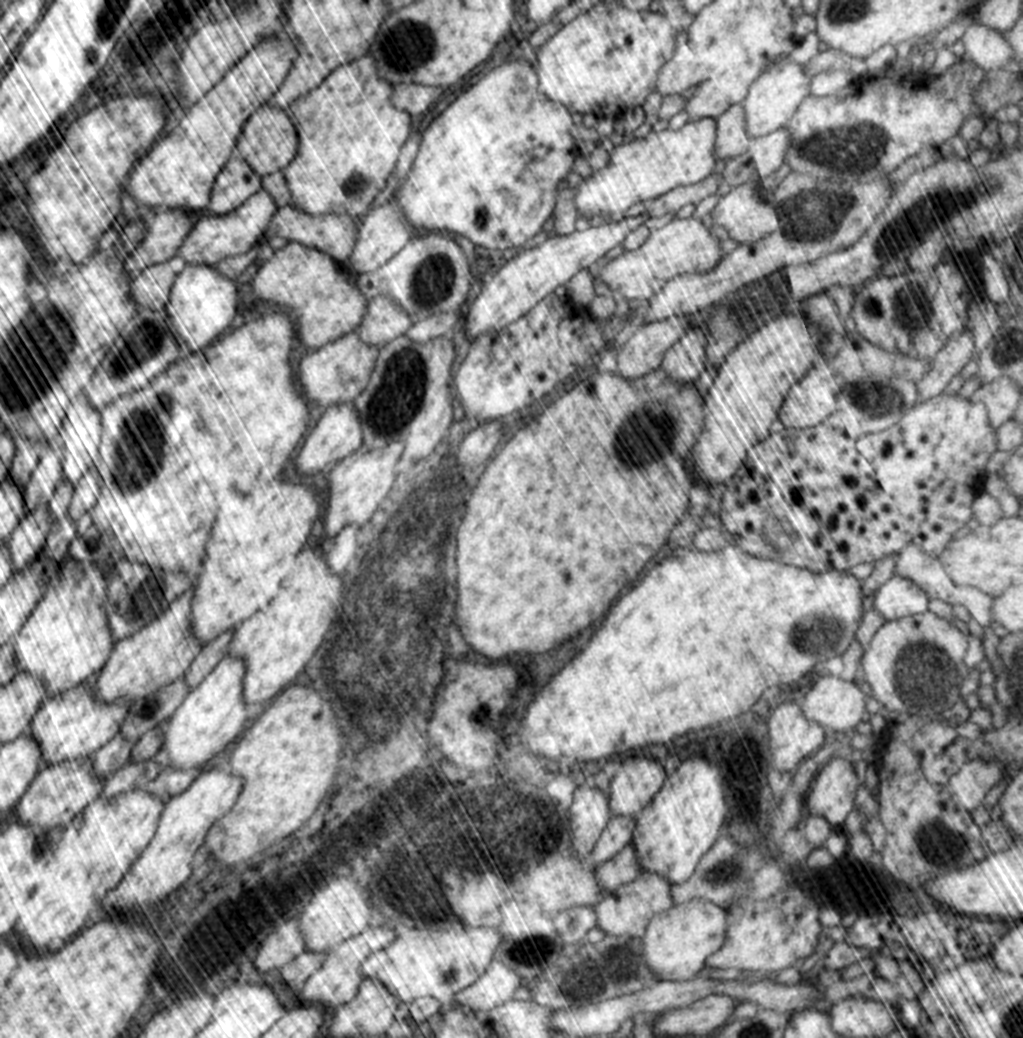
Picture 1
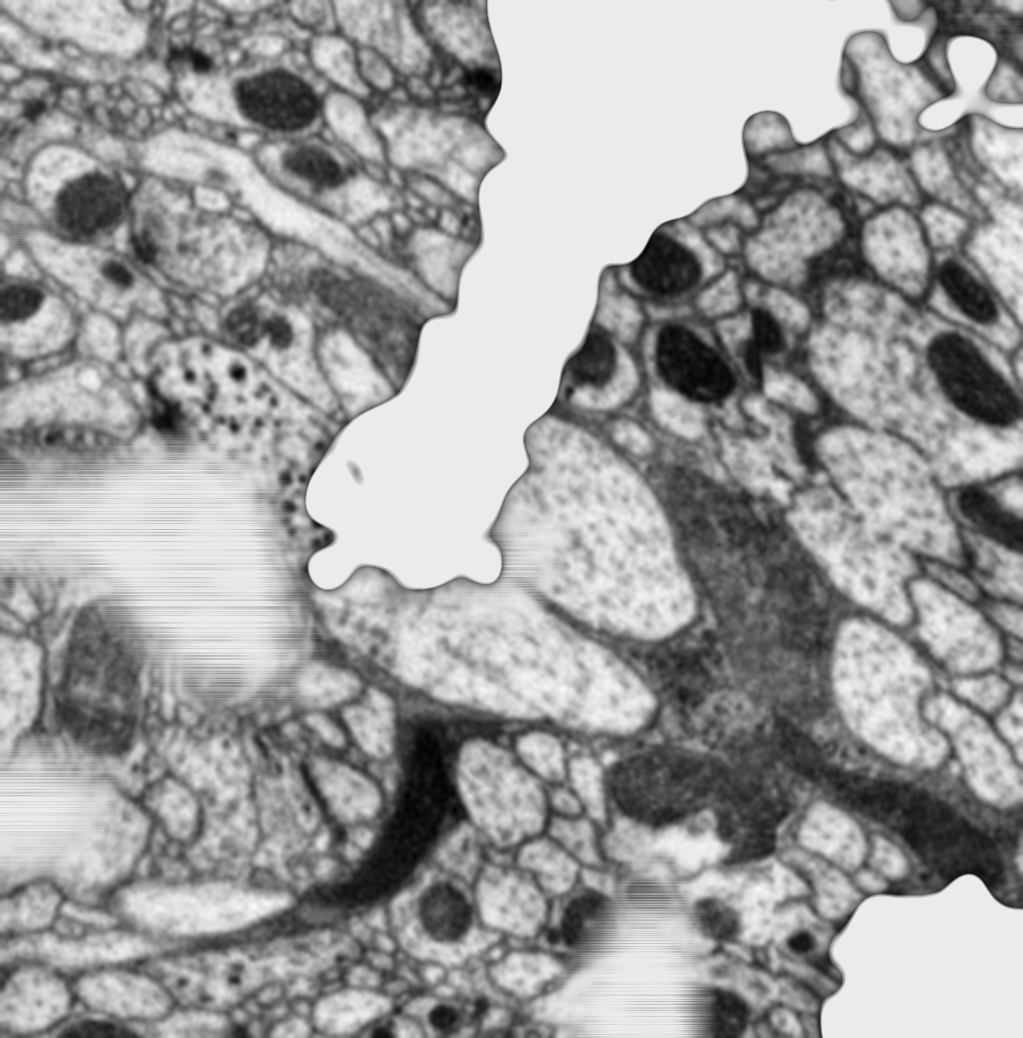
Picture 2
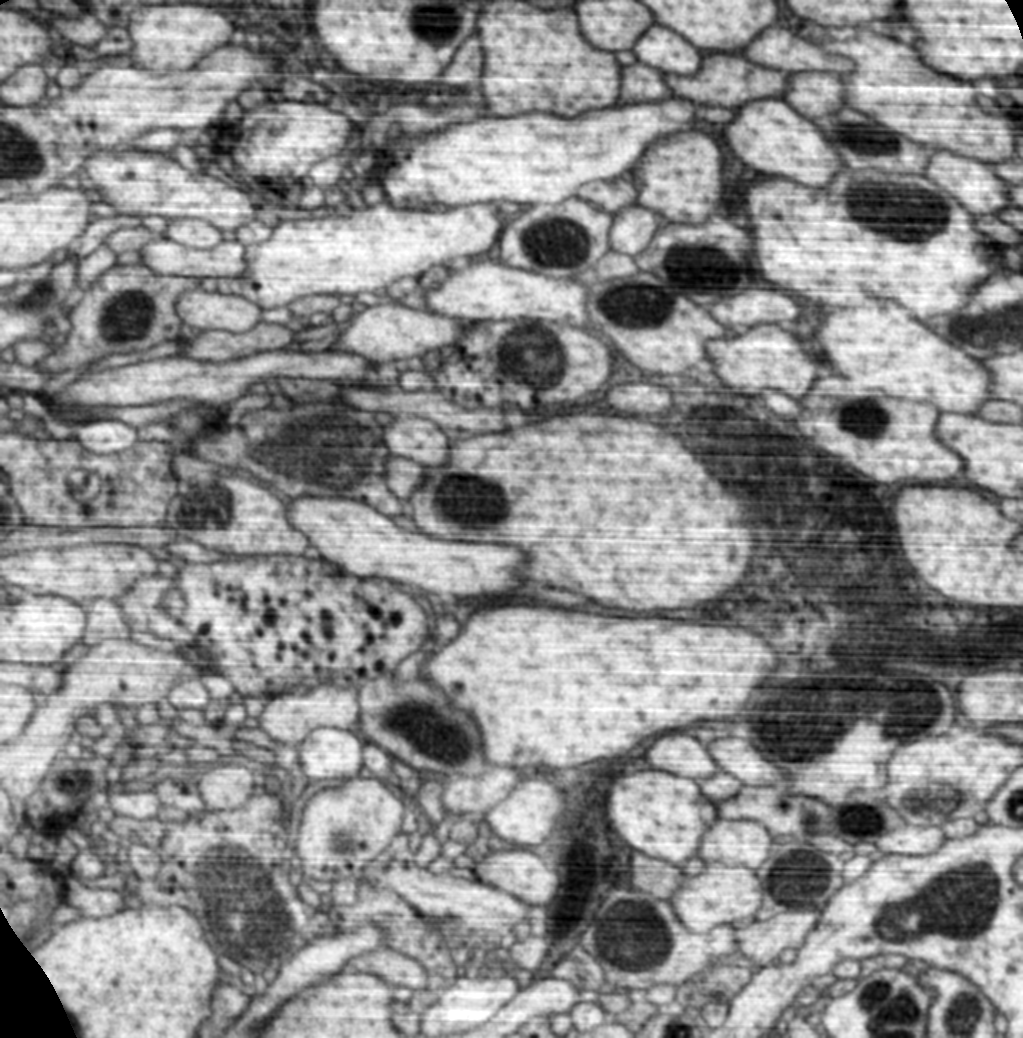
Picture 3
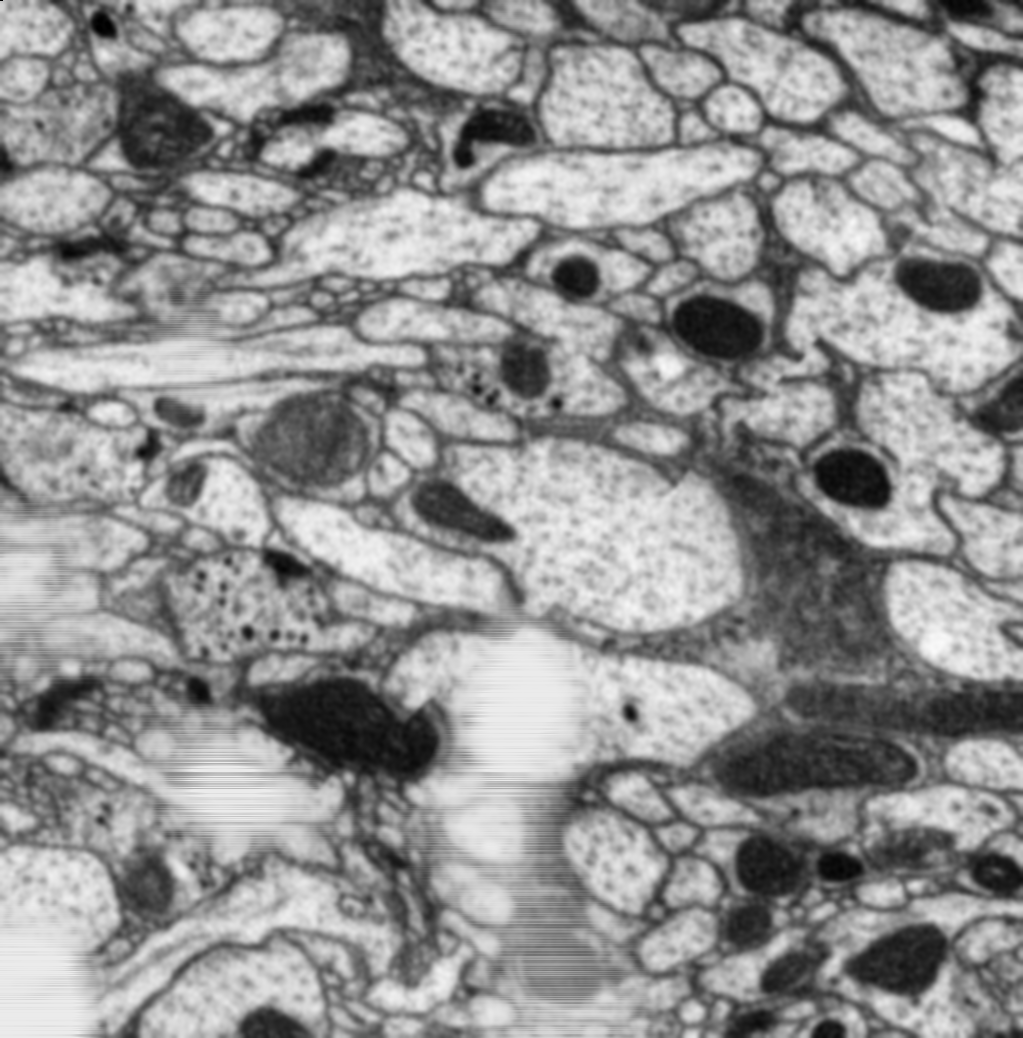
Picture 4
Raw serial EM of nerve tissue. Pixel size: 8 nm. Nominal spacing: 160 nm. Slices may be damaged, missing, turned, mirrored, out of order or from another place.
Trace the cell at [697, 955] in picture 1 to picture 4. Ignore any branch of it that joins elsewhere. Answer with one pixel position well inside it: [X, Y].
[673, 944]

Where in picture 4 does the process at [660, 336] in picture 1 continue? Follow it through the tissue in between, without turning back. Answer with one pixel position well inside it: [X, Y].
[407, 432]

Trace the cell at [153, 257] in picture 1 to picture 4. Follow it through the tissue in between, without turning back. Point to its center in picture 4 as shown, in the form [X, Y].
[845, 125]

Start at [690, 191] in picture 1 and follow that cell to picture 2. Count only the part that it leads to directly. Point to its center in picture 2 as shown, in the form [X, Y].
[430, 192]

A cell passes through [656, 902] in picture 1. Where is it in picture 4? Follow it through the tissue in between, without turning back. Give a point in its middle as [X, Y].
[697, 880]

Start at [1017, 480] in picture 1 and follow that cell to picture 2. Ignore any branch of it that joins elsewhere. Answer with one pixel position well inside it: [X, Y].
[84, 394]

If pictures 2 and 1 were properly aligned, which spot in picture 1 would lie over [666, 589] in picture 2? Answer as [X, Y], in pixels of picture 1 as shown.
[468, 615]

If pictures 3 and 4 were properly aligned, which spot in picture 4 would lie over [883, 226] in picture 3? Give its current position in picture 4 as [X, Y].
[901, 294]

